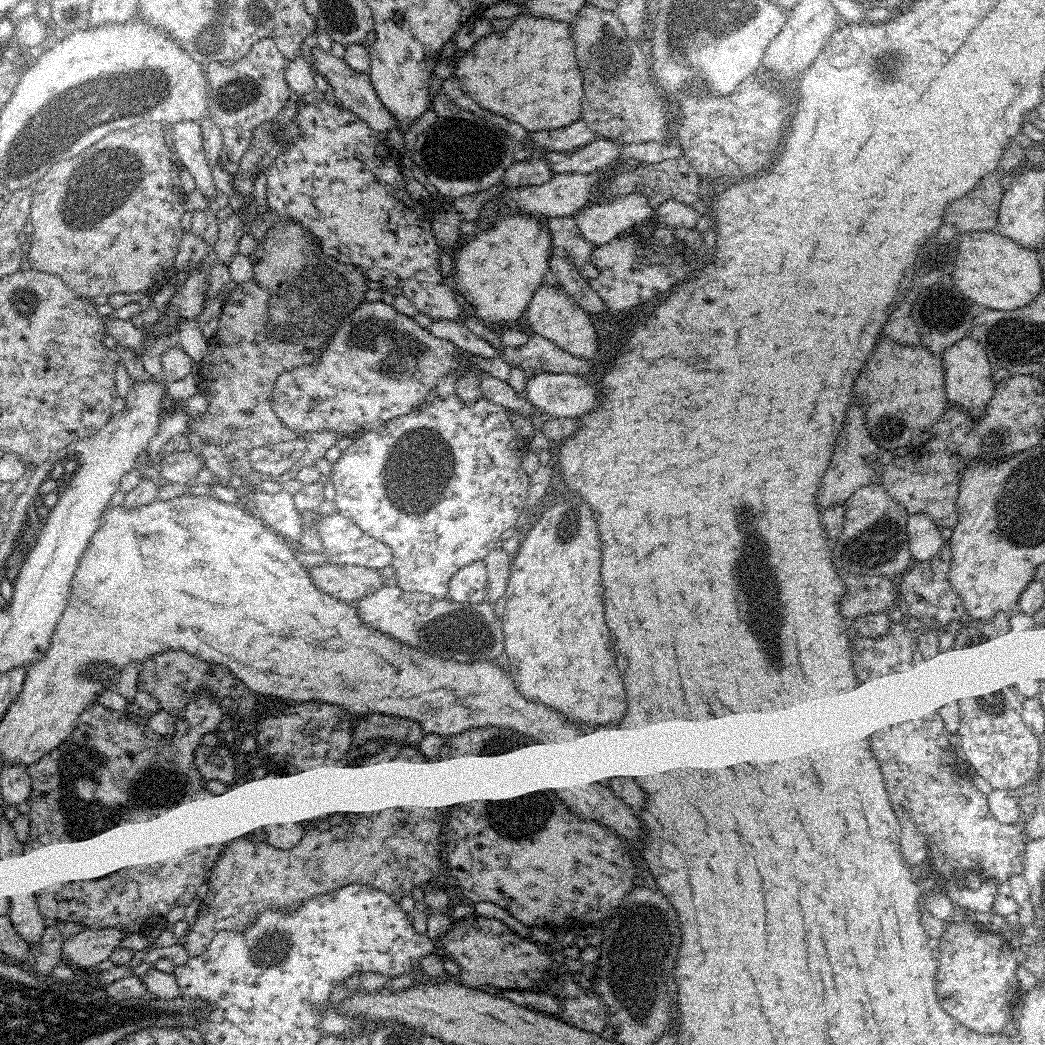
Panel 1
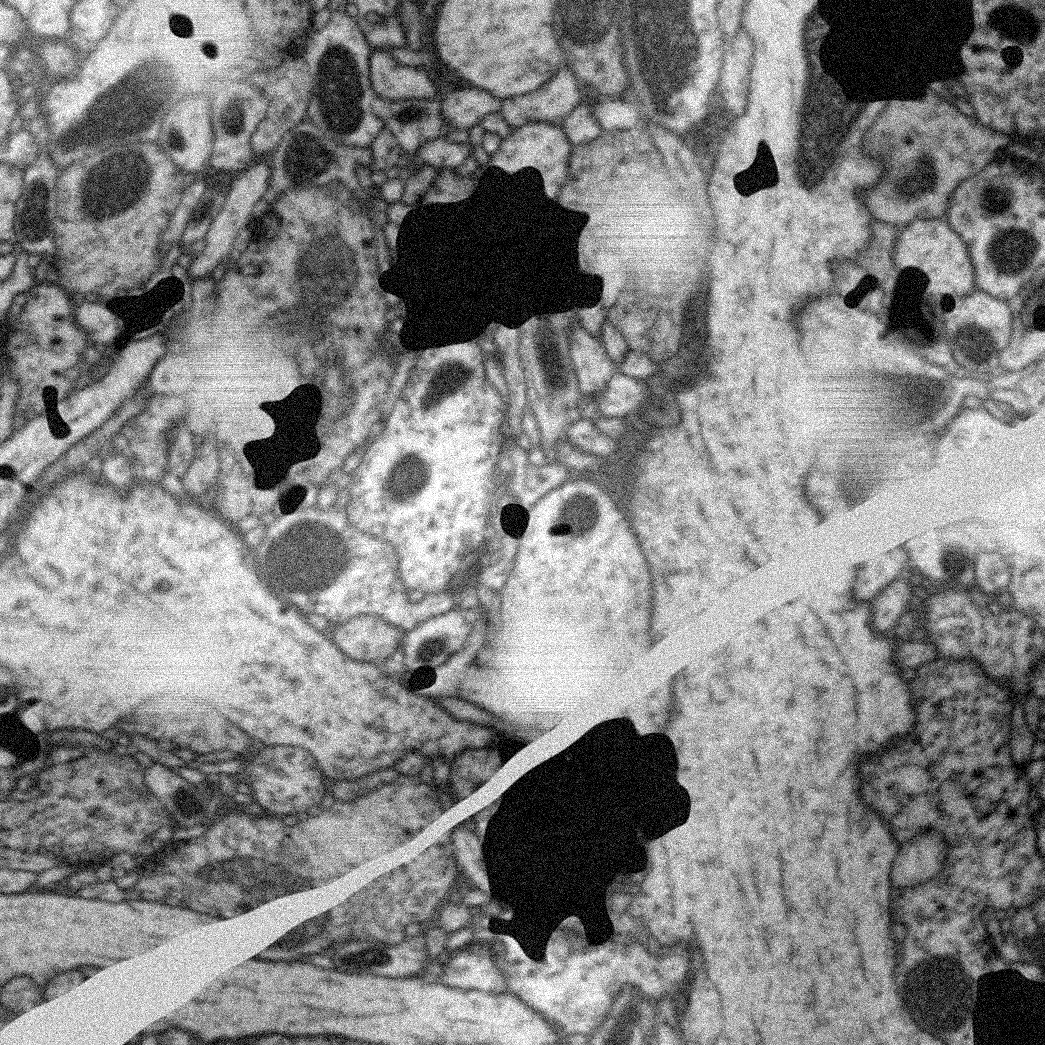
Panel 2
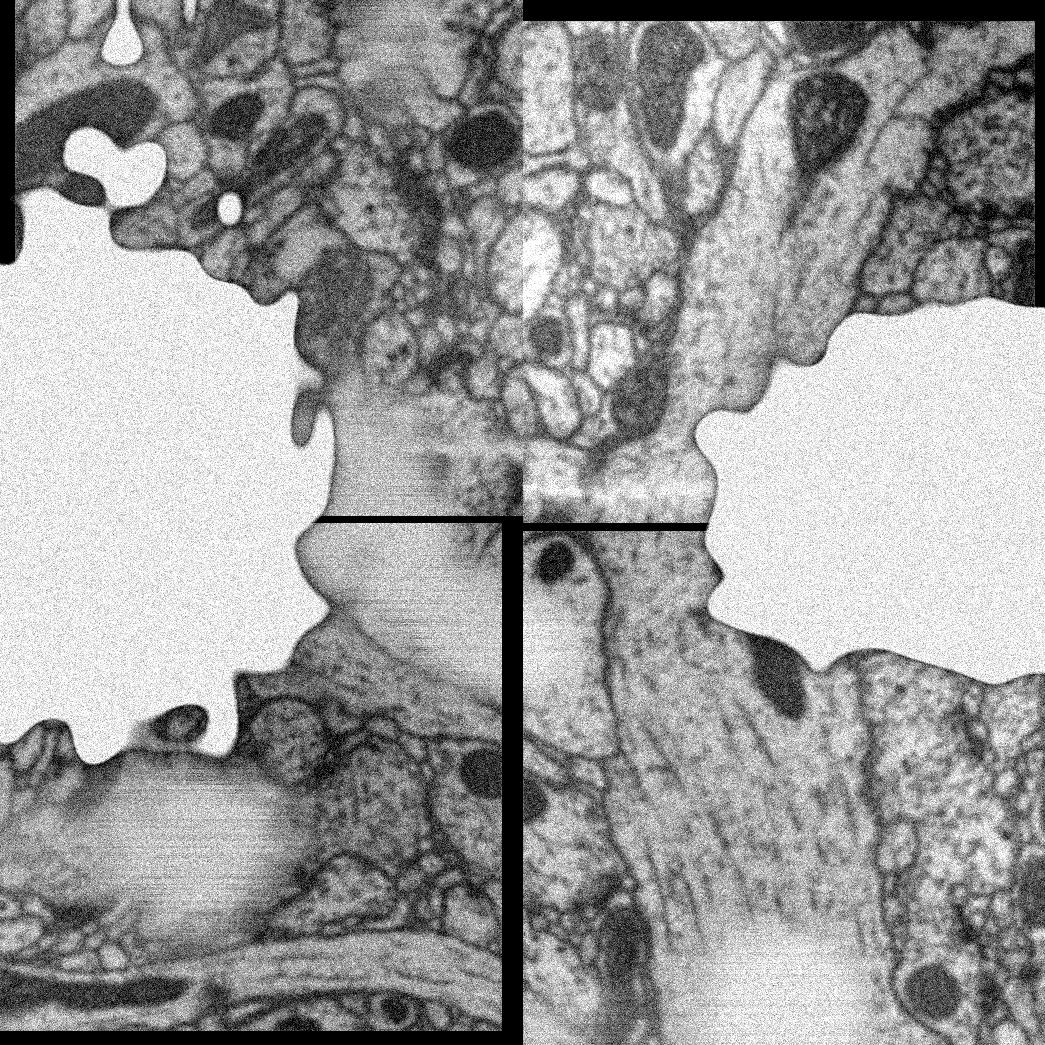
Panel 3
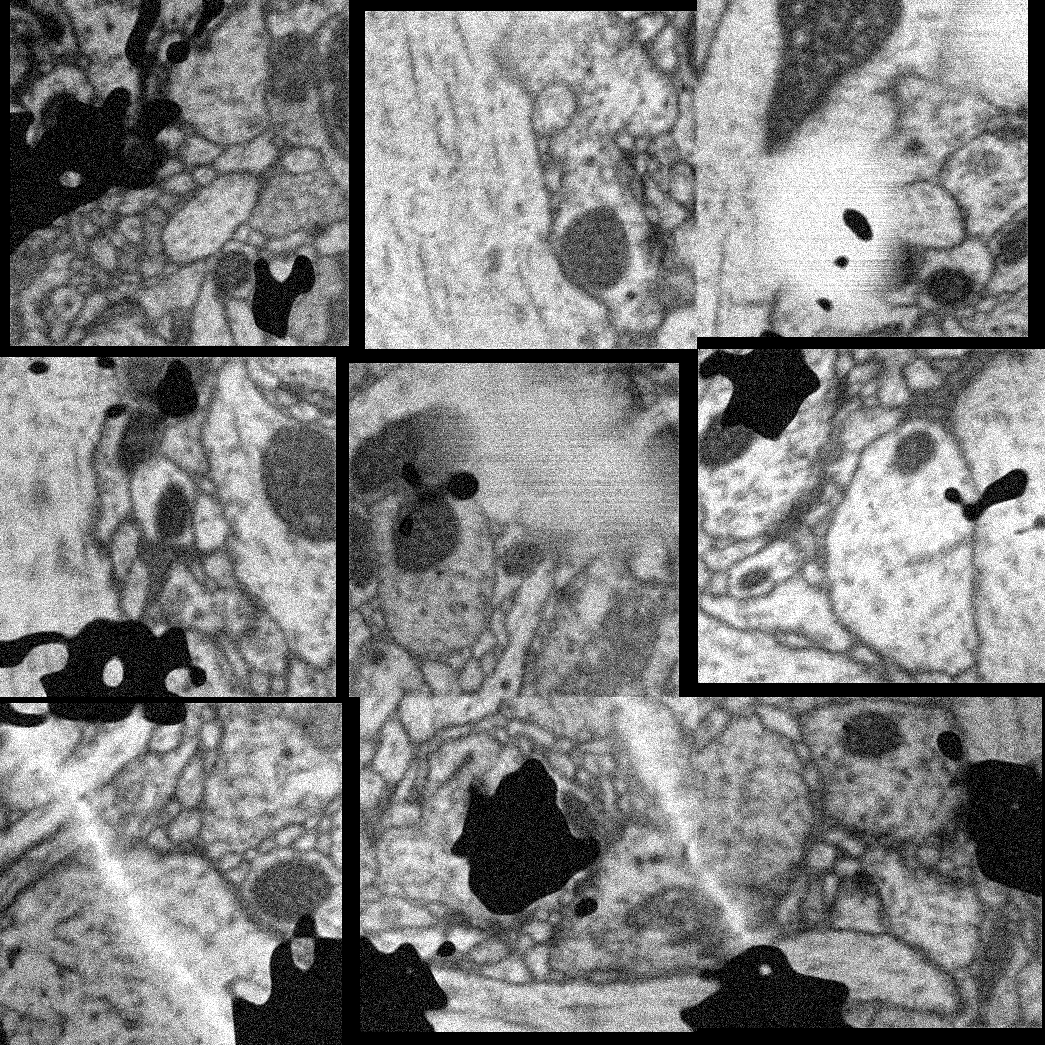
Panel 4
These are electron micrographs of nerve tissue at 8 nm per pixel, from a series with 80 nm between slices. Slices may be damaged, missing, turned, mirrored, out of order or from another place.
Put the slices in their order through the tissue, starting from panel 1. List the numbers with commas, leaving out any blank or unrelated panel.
1, 3, 4, 2

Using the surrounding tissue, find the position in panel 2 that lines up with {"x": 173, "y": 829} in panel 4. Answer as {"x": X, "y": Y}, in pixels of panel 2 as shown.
{"x": 189, "y": 483}

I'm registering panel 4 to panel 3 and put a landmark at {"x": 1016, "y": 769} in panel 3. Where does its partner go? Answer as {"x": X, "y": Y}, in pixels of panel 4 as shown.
{"x": 653, "y": 20}

